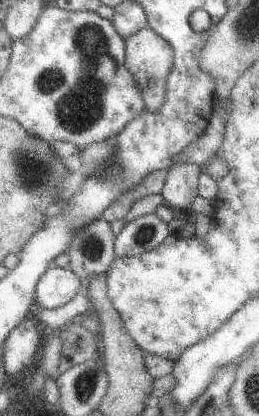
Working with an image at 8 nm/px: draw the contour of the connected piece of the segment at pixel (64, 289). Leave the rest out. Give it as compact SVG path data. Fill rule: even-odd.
M48 267L40 277L35 288L34 302L41 308L55 309L70 302L84 285L79 276L76 276L66 267Z

